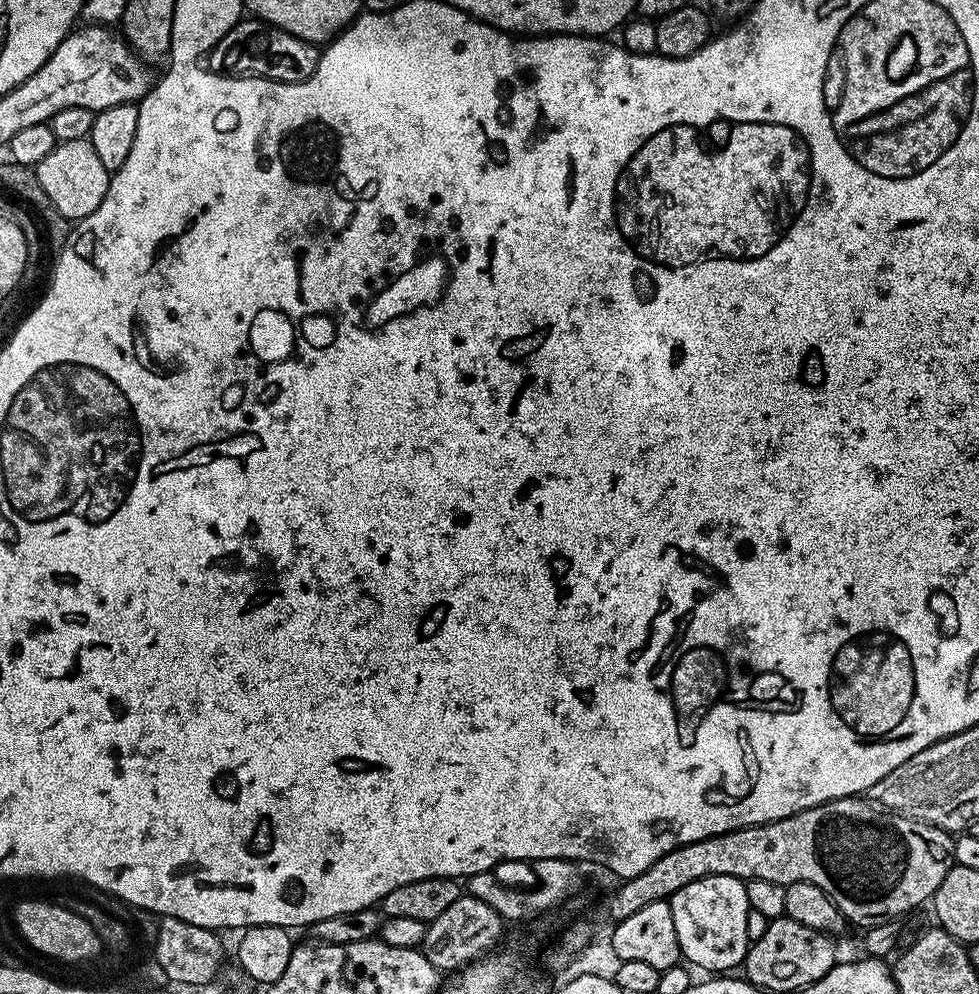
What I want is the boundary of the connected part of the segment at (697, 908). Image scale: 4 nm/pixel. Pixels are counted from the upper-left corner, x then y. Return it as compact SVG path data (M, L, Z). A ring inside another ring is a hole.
M733 876L698 878L698 882L690 882L674 893L670 903L680 954L685 961L689 960L689 965L697 964L705 968L708 974L728 974L743 965L750 947L746 934L749 906L745 881Z

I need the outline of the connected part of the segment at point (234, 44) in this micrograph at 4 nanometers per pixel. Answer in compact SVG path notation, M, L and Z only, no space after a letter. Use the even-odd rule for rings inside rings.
M252 18L245 19L243 23L236 23L217 40L220 41L213 46L212 53L206 60L207 67L213 72L244 73L293 84L310 78L320 61L321 49L313 41L303 40L286 30L273 28L271 24L257 22Z

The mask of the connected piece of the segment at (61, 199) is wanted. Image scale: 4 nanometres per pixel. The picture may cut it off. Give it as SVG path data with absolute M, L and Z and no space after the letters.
M91 139L59 141L56 148L36 164L35 170L38 182L42 182L42 190L46 190L46 198L54 202L58 214L62 214L67 220L85 220L90 214L94 214L94 210L98 210L98 206L102 206L102 198L106 198L110 174L106 166L102 166Z

